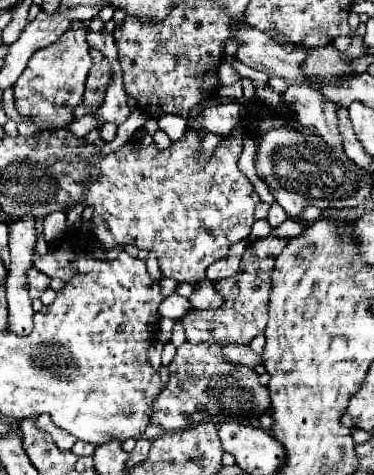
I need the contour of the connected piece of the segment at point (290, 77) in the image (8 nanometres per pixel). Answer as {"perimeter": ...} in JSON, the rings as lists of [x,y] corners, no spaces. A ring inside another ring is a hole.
{"perimeter":[[[236,22],[236,24],[232,24],[232,38],[238,42],[236,58],[238,58],[242,64],[246,64],[246,66],[250,66],[250,68],[254,68],[254,70],[266,72],[266,74],[270,76],[268,84],[270,84],[272,90],[276,90],[276,92],[282,94],[282,92],[286,90],[286,84],[300,84],[300,82],[314,84],[312,80],[304,80],[302,72],[298,70],[300,60],[306,58],[306,50],[304,50],[304,48],[294,48],[292,52],[286,52],[284,46],[276,44],[268,34],[256,30],[256,28],[252,28],[252,26],[248,26],[246,22]]]}

